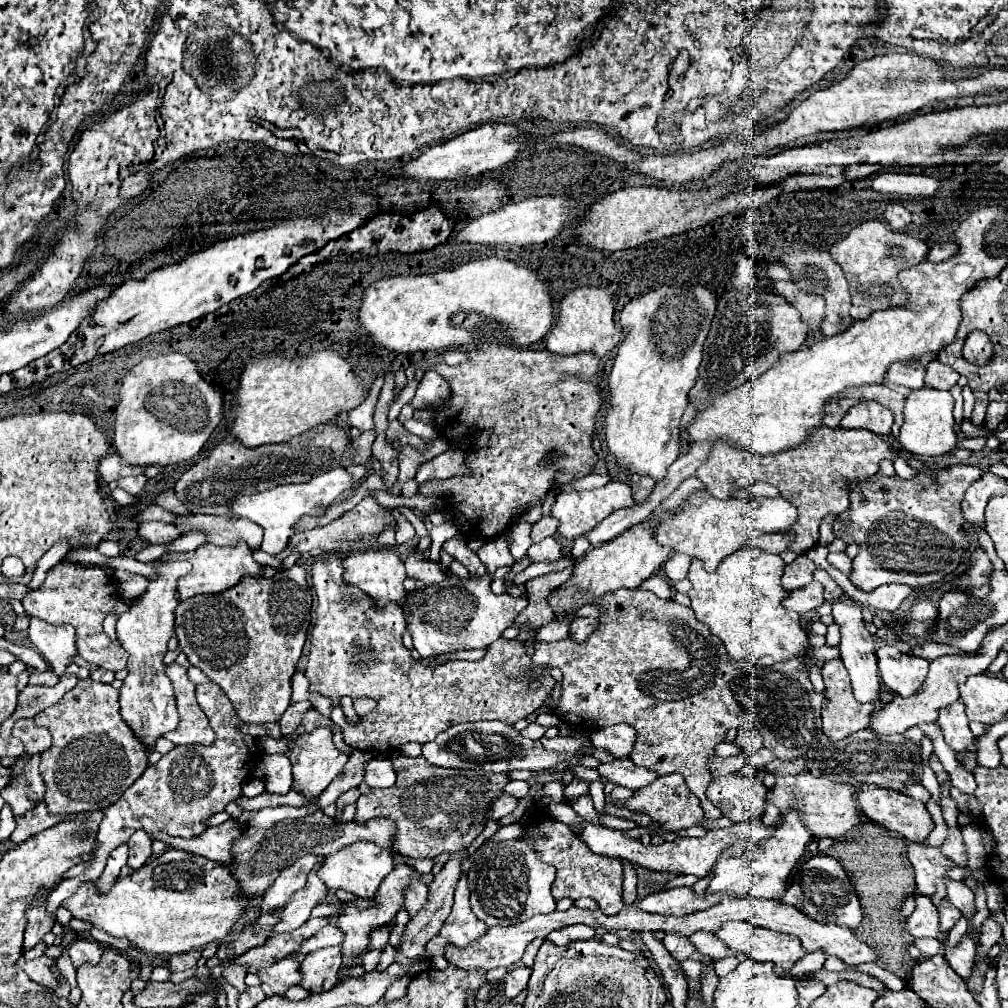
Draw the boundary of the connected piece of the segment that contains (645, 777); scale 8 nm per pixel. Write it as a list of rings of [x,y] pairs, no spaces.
[[[614,759],[610,763],[600,763],[596,771],[608,781],[626,789],[640,789],[652,783],[652,779],[656,779],[656,773],[634,765],[630,759]]]

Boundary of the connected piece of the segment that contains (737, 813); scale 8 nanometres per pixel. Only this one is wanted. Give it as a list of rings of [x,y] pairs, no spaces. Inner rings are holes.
[[[728,773],[712,777],[706,787],[706,797],[724,813],[724,817],[740,823],[756,819],[764,813],[766,791],[768,789],[758,779]]]

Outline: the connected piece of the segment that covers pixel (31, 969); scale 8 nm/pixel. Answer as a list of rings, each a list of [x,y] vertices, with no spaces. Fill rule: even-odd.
[[[42,955],[38,959],[26,959],[26,957],[20,957],[18,963],[16,963],[32,981],[44,985],[44,987],[50,987],[50,989],[56,989],[58,987],[58,981],[54,979],[52,971],[50,971],[50,965],[52,965],[52,959]]]

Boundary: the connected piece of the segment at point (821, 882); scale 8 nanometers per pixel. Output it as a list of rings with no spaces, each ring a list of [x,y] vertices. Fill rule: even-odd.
[[[814,855],[812,859],[808,859],[794,873],[792,883],[780,901],[786,905],[794,905],[808,917],[822,921],[822,923],[838,923],[838,925],[856,929],[862,919],[860,903],[858,903],[858,897],[856,897],[856,891],[854,891],[850,879],[846,877],[842,865],[836,859],[826,857],[826,855]]]

